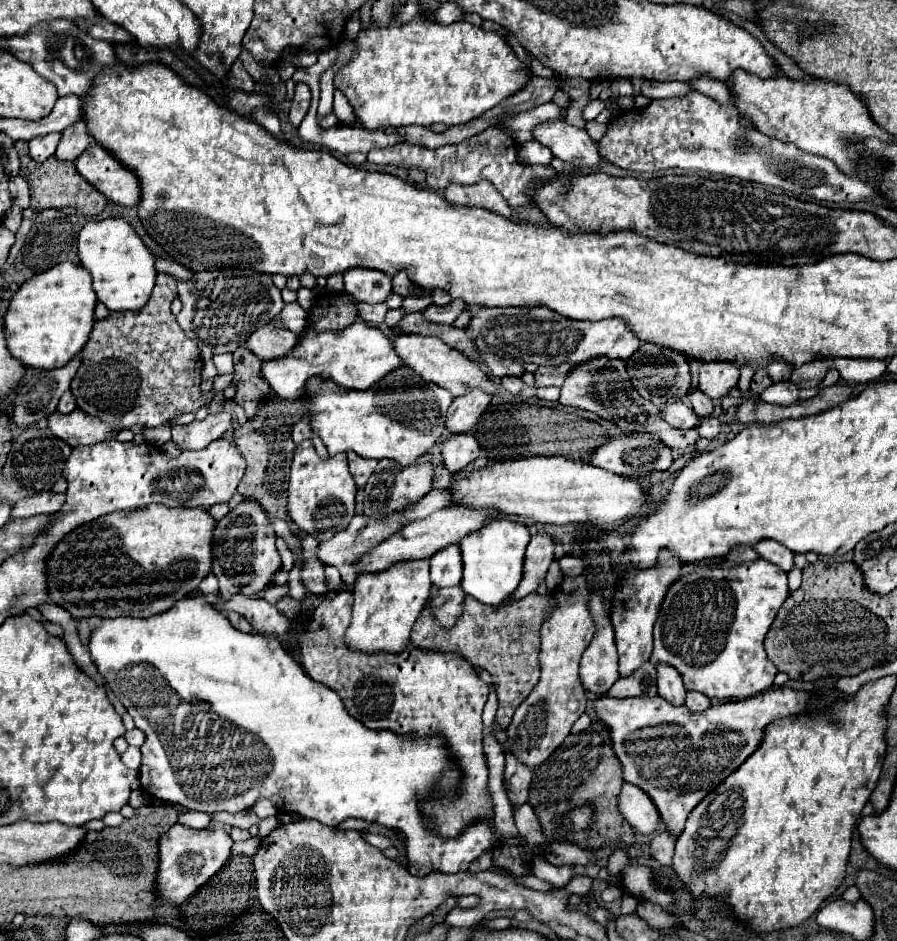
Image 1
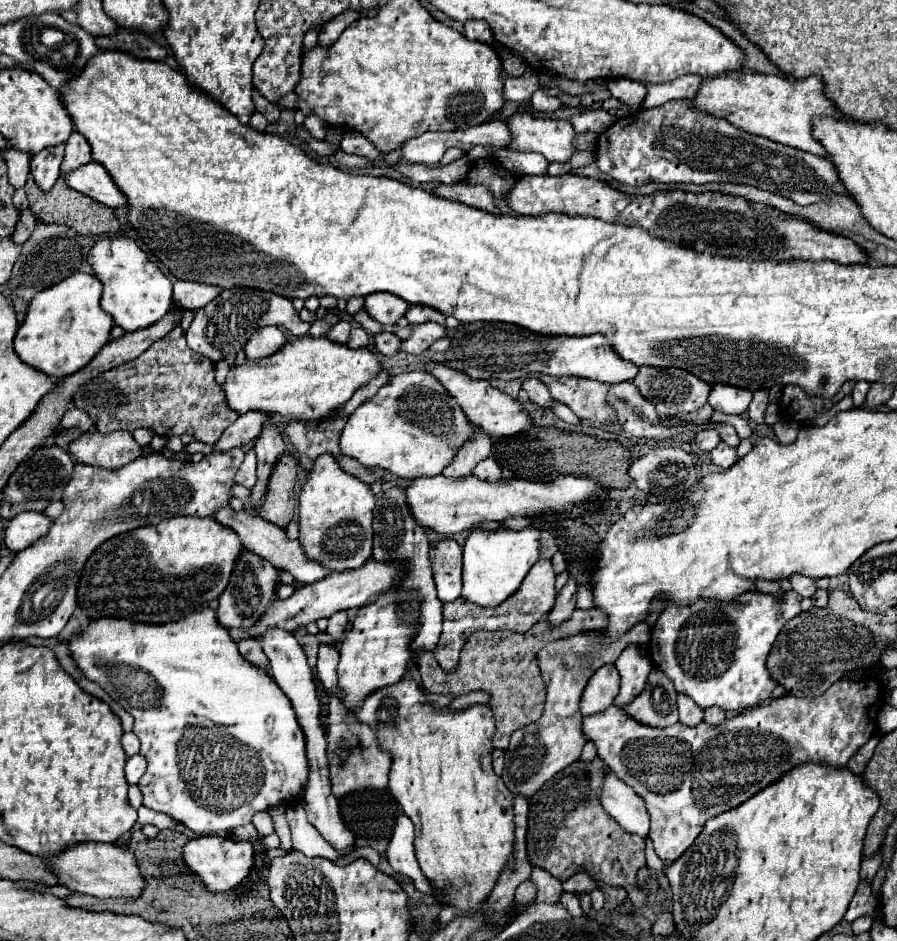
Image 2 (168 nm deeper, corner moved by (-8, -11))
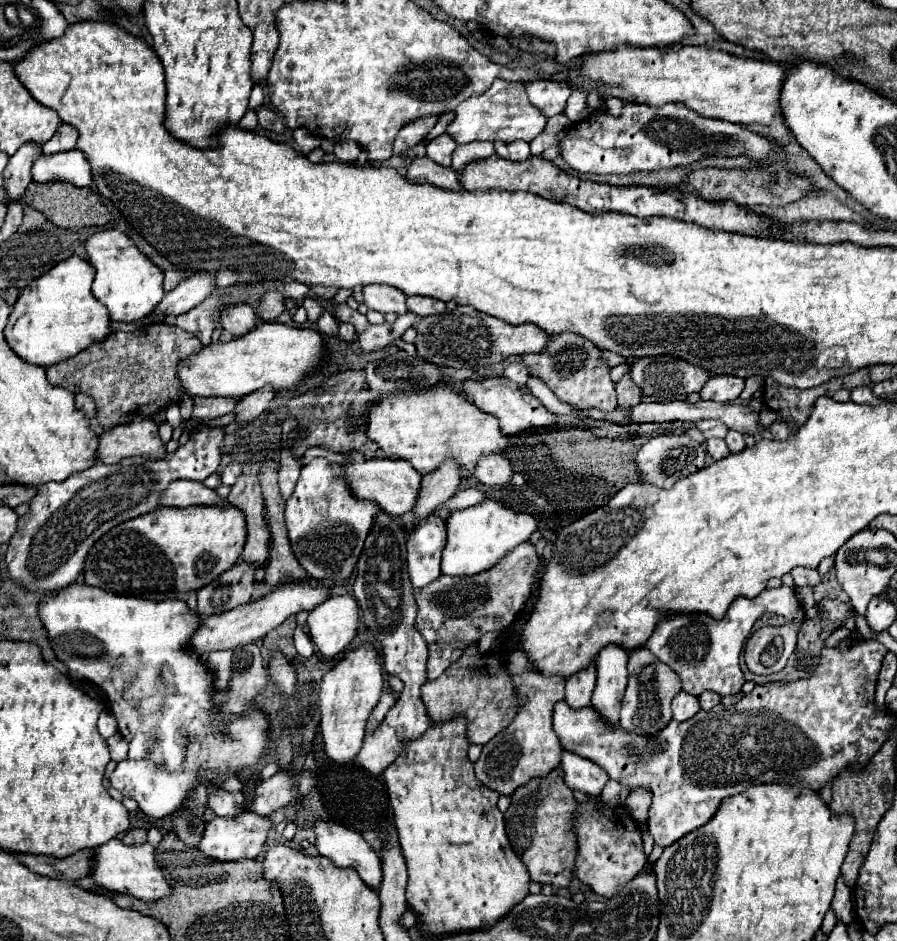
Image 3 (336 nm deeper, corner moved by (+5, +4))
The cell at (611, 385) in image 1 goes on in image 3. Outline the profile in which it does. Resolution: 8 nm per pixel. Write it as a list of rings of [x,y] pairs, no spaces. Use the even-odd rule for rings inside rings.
[[[626,374],[620,382],[616,382],[616,394],[618,394],[618,406],[620,408],[634,408],[642,402],[642,392],[636,388],[636,384]]]

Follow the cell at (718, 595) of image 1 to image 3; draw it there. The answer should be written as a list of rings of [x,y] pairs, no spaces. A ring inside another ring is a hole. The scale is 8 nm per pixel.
[[[780,586],[776,590],[764,590],[756,598],[736,598],[730,608],[726,610],[724,618],[716,620],[704,612],[684,612],[684,614],[660,614],[660,620],[644,644],[658,660],[668,664],[682,682],[682,690],[688,694],[700,696],[706,690],[712,690],[720,696],[738,694],[744,686],[744,674],[740,670],[740,654],[744,648],[746,638],[752,632],[754,622],[764,614],[774,612],[782,614],[788,620],[802,620],[804,610],[796,600],[794,588]]]

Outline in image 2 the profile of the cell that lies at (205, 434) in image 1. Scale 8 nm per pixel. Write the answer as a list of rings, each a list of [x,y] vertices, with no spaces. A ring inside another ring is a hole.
[[[249,411],[241,415],[231,427],[227,427],[221,435],[221,439],[215,445],[215,451],[227,451],[233,447],[243,447],[247,443],[253,443],[259,435],[263,425],[267,423],[269,415],[259,411]]]

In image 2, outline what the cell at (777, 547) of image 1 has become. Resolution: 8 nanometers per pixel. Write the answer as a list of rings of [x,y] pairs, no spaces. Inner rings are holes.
[[[793,575],[793,579],[789,579],[793,589],[801,595],[801,597],[813,597],[817,593],[817,585],[813,579],[809,577],[801,577],[801,575]]]

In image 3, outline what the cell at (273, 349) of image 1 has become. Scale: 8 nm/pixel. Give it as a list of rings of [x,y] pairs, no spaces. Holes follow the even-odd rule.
[[[236,304],[236,306],[230,306],[222,318],[220,318],[220,324],[224,330],[228,330],[234,338],[240,338],[244,334],[248,334],[252,328],[258,326],[258,314],[256,310],[250,306],[250,304]]]

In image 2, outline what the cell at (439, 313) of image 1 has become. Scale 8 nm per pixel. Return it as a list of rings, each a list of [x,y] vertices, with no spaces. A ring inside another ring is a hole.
[[[421,323],[413,327],[413,333],[409,339],[405,339],[399,347],[399,351],[405,349],[405,353],[411,355],[421,355],[423,351],[427,351],[437,339],[445,337],[445,327],[441,327],[439,323]]]

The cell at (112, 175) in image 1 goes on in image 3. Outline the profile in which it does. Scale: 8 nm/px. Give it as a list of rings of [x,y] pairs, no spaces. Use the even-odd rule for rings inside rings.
[[[68,150],[52,156],[40,156],[32,168],[34,182],[70,182],[74,186],[90,186],[92,170],[80,150]]]

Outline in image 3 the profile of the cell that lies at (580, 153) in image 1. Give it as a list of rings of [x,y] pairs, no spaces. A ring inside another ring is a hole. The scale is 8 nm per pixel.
[[[496,80],[492,88],[488,88],[480,96],[468,98],[464,104],[456,108],[456,118],[448,126],[448,134],[458,144],[468,144],[474,140],[502,140],[502,142],[514,142],[514,140],[526,140],[532,142],[546,126],[548,118],[526,100],[526,90],[522,82],[506,82]]]

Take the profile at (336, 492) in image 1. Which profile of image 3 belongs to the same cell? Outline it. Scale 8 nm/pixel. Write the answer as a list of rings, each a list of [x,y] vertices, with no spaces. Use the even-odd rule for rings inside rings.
[[[314,458],[310,464],[302,466],[298,484],[292,492],[292,496],[286,500],[286,526],[288,536],[292,542],[292,552],[298,558],[298,562],[304,566],[310,578],[324,580],[326,584],[344,584],[362,552],[362,544],[372,528],[376,508],[372,502],[356,500],[352,496],[352,490],[348,488],[348,480],[344,480],[344,466],[342,464],[328,464],[324,458]]]

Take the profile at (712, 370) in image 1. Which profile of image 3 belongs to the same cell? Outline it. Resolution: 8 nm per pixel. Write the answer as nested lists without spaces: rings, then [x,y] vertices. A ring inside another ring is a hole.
[[[712,376],[700,390],[700,396],[702,400],[714,400],[724,404],[738,398],[742,390],[744,390],[744,380],[738,376]]]

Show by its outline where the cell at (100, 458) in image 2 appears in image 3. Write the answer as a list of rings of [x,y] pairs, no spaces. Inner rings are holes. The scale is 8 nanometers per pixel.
[[[134,416],[128,426],[114,426],[98,436],[96,450],[98,462],[116,464],[126,456],[144,456],[144,458],[164,456],[164,444],[158,436],[154,420]]]

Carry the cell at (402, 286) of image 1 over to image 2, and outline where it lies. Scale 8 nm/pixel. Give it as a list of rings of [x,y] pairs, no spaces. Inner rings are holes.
[[[411,305],[409,311],[407,311],[407,321],[409,321],[411,325],[427,323],[427,321],[435,321],[435,323],[439,323],[439,325],[445,325],[445,315],[439,313],[437,309],[425,307],[425,305]]]

